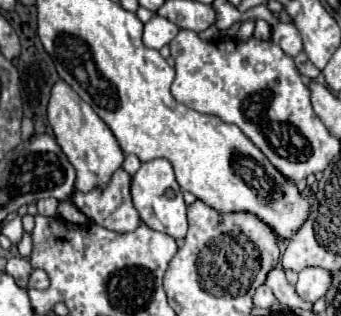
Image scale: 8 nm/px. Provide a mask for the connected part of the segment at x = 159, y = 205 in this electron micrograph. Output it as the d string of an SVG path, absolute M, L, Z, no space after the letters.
M152 159L142 163L142 167L132 177L132 201L144 225L166 233L176 241L186 237L186 203L182 199L182 189L174 179L174 171L168 159Z

